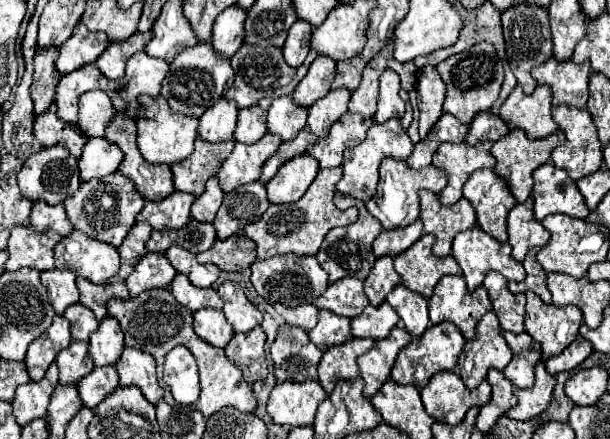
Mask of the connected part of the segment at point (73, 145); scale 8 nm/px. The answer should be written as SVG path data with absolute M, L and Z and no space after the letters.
M52 104L42 116L36 116L34 120L34 136L40 140L40 144L44 148L58 144L58 142L66 142L68 150L72 152L72 156L82 156L82 148L86 144L86 136L80 132L78 126L72 124L64 124L58 116L56 116L56 104Z

